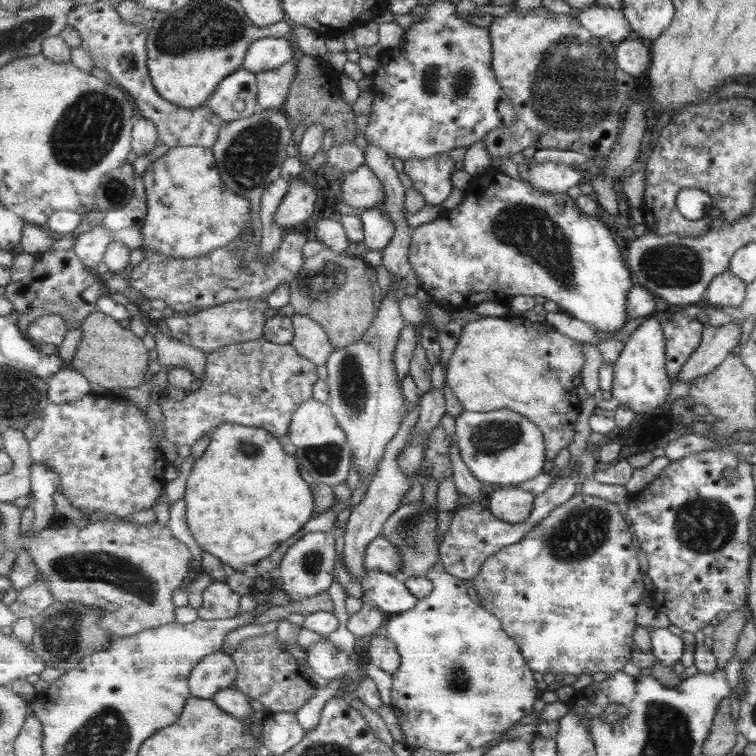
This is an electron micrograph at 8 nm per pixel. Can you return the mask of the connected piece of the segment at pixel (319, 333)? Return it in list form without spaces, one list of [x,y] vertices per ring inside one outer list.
[[[297,313],[292,316],[292,323],[296,332],[292,346],[317,366],[326,366],[335,351],[335,346],[329,340],[328,331],[311,317]]]

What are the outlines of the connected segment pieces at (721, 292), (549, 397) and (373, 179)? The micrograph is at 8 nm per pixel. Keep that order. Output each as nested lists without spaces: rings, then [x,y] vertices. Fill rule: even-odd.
[[[726,271],[712,278],[705,290],[702,304],[722,308],[738,307],[745,294],[746,283]]]
[[[521,315],[481,317],[463,325],[446,368],[446,382],[464,411],[510,409],[531,418],[544,431],[548,460],[553,461],[575,436],[582,406],[575,376],[583,368],[583,346],[559,334],[551,324],[539,324]]]
[[[361,165],[357,170],[347,173],[341,189],[343,204],[363,212],[386,201],[383,183],[367,165]]]

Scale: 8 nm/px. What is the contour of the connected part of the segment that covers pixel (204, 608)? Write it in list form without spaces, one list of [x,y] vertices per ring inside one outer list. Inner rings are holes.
[[[215,580],[204,592],[204,601],[198,610],[198,617],[212,621],[238,616],[241,597],[227,582]]]

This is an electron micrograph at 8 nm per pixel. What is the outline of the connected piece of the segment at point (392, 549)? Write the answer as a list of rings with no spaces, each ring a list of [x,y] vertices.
[[[383,534],[367,547],[365,564],[369,571],[382,570],[399,577],[403,561],[404,558],[398,546],[385,538]]]

